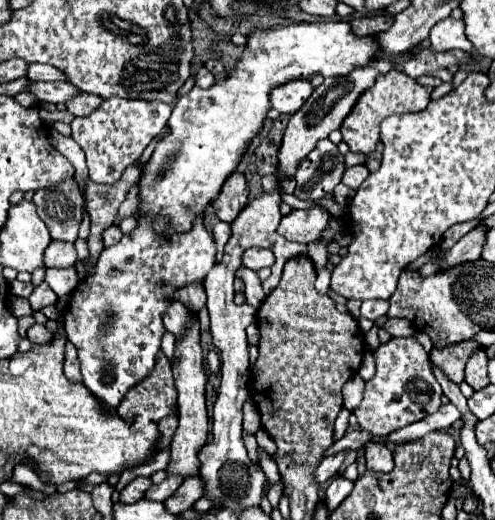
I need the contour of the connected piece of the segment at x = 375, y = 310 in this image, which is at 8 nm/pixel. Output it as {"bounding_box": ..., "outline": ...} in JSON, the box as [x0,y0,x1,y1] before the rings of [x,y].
{"bounding_box":[361,300,389,320],"outline":[[[365,300],[361,304],[361,316],[369,318],[369,320],[377,320],[379,316],[385,316],[389,310],[389,302],[387,300]]]}

